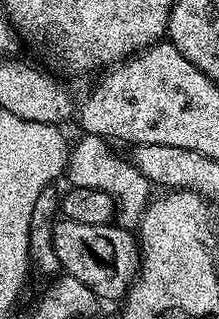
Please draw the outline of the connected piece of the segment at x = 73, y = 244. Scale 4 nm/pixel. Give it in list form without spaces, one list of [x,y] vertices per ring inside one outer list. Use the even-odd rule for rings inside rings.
[[[66,218],[60,219],[52,230],[52,246],[59,259],[60,269],[73,278],[85,282],[89,290],[100,301],[116,300],[122,301],[127,295],[127,289],[131,287],[140,267],[141,253],[134,235],[131,236],[123,228],[118,228],[118,223],[110,224],[74,224],[73,221]]]

